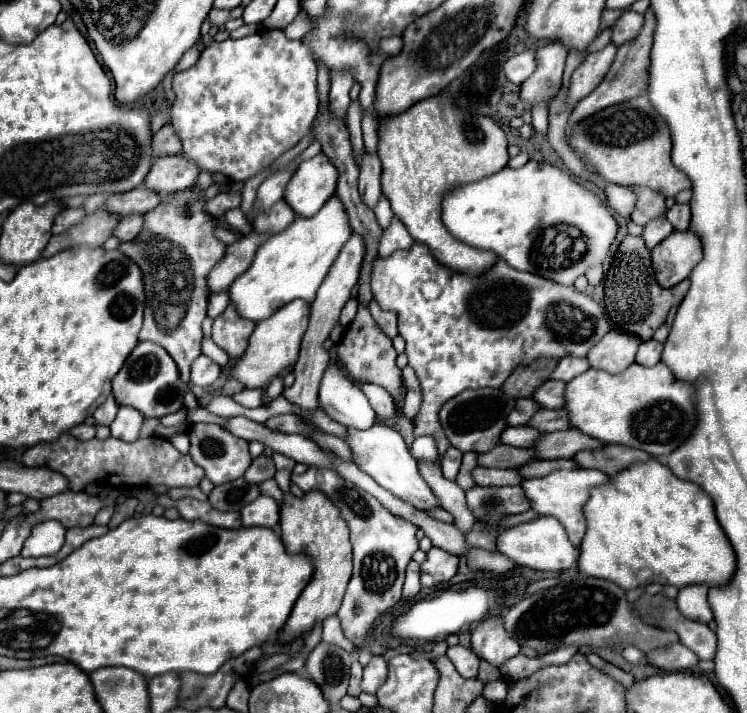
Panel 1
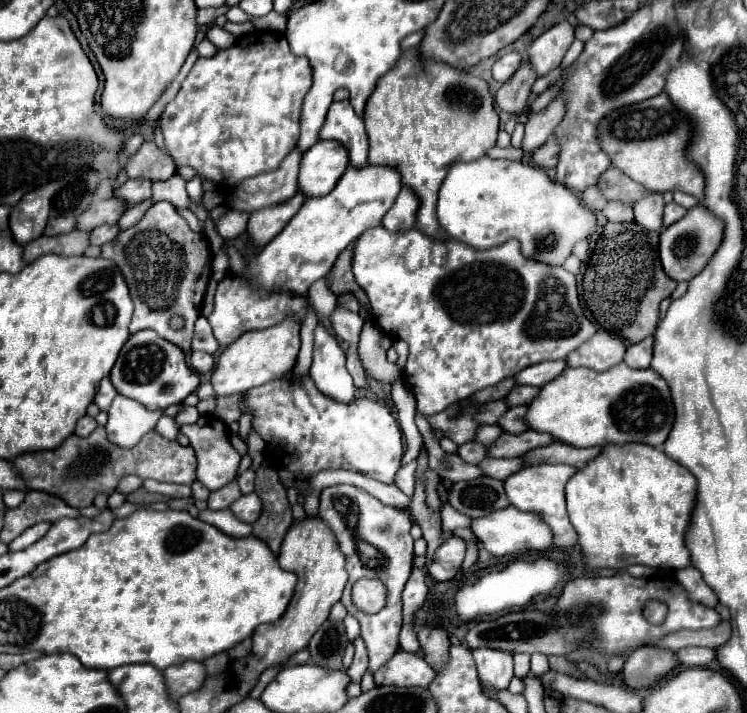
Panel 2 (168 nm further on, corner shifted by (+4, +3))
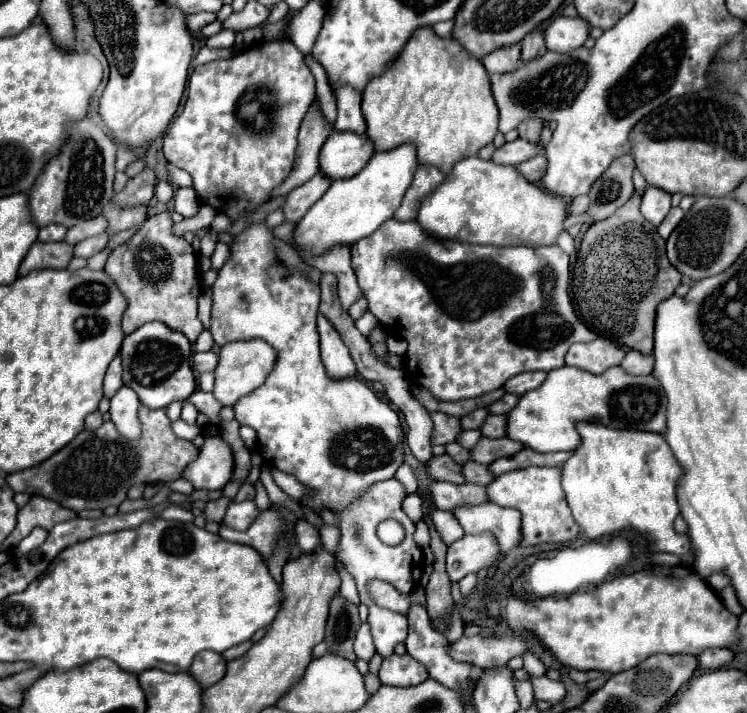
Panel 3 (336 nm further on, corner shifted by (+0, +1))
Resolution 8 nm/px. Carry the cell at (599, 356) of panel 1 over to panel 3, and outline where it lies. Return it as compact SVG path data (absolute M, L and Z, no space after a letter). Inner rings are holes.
M595 338L587 344L573 344L565 356L565 364L587 370L591 374L603 374L607 368L621 364L625 352L617 344Z

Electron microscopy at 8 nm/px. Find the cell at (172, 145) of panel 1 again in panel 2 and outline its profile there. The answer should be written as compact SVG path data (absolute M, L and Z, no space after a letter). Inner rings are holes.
M143 142L143 146L127 158L125 164L129 178L147 178L147 180L169 180L175 174L175 162L169 154L161 152L157 144Z

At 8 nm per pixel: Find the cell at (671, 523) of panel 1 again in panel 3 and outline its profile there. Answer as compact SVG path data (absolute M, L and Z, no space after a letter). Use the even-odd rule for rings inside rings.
M579 422L577 432L581 436L581 444L573 452L571 460L561 466L561 486L565 490L573 518L585 536L589 540L599 540L625 530L635 530L649 542L649 552L671 552L681 556L683 564L691 564L693 558L689 554L689 538L673 530L673 520L679 514L675 486L683 474L683 468L675 460L665 438L655 432L615 430L597 422Z

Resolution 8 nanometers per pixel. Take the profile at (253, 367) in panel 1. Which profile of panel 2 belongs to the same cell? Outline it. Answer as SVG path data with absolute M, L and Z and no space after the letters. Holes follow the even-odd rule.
M287 314L285 320L281 320L271 328L251 330L251 332L245 332L241 338L237 338L229 348L223 350L213 370L211 384L215 388L215 394L223 396L223 394L247 392L255 386L263 386L267 382L287 378L289 372L293 372L293 366L297 362L297 352L301 344L299 330L301 330L299 320L295 320L293 314Z

